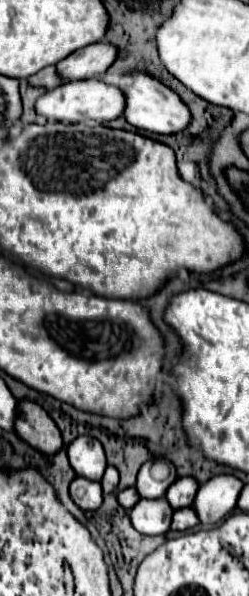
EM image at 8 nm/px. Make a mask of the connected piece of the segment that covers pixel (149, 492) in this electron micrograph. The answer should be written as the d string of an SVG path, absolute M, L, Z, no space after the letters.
M149 460L149 462L145 462L145 464L141 466L135 488L137 488L137 492L141 494L141 498L163 498L163 496L165 496L165 492L167 492L167 488L177 480L177 472L175 472L175 470L171 470L171 476L169 476L167 480L157 482L157 480L153 480L153 478L151 478L151 474L149 474L151 464L153 464L153 462Z

